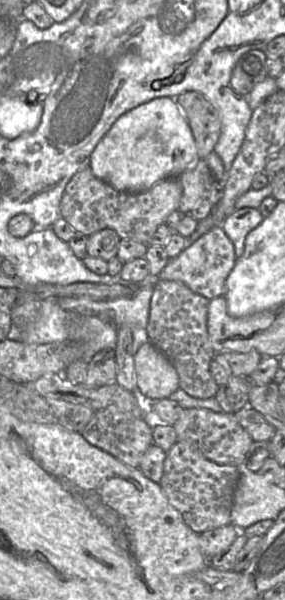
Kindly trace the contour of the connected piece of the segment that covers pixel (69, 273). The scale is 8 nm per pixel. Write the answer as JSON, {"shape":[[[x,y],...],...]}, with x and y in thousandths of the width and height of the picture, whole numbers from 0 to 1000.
{"shape":[[[130,383],[109,385],[88,395],[123,398],[130,418],[119,425],[102,425],[102,438],[91,438],[95,452],[81,452],[74,467],[98,475],[137,473],[204,473],[239,475],[267,470],[298,472],[418,472],[435,467],[418,460],[386,460],[379,455],[344,458],[316,452],[291,438],[291,435],[263,427],[253,415],[242,412],[239,403],[214,400],[189,385],[154,388],[130,388]]]}

